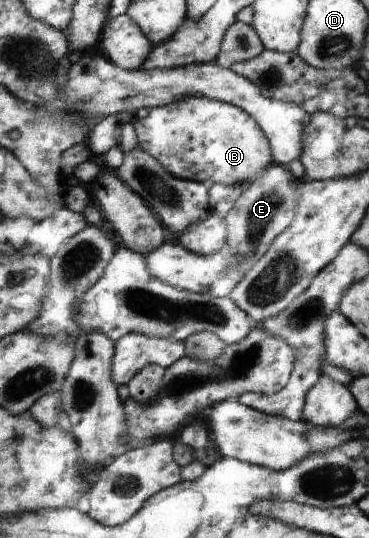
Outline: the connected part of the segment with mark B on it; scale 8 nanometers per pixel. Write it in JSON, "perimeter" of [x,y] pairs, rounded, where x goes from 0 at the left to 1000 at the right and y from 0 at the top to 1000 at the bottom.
{"perimeter":[[[507,180],[455,199],[407,203],[390,221],[371,219],[371,270],[409,283],[466,325],[520,336],[602,340],[664,349],[667,336],[705,314],[721,318],[737,299],[713,238],[659,201],[561,180]]]}

